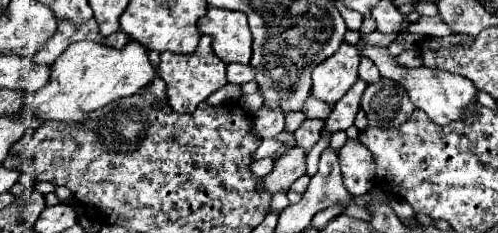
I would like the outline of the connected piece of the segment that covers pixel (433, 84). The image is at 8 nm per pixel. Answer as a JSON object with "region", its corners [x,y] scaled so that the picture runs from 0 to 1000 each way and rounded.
{"region":[[[731,193],[727,236],[751,262],[751,279],[763,296],[763,322],[767,330],[779,330],[779,339],[811,365],[811,382],[823,408],[823,433],[839,468],[847,468],[880,536],[900,536],[900,528],[932,502],[928,476],[944,442],[956,442],[956,373],[952,373],[952,356],[944,356],[940,339],[928,339],[924,322],[912,322],[904,305],[871,305],[871,296],[859,296],[859,288],[819,296],[819,288],[803,279],[799,270],[799,245],[783,236],[775,219],[775,202],[743,202],[743,193]]]}

